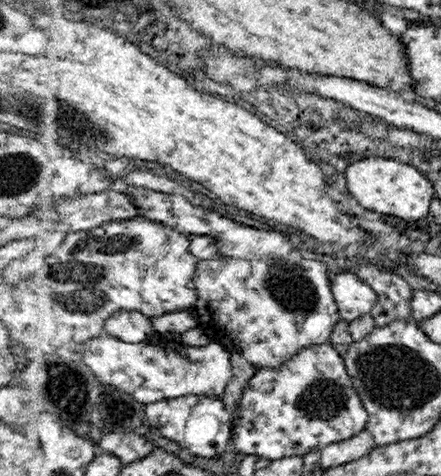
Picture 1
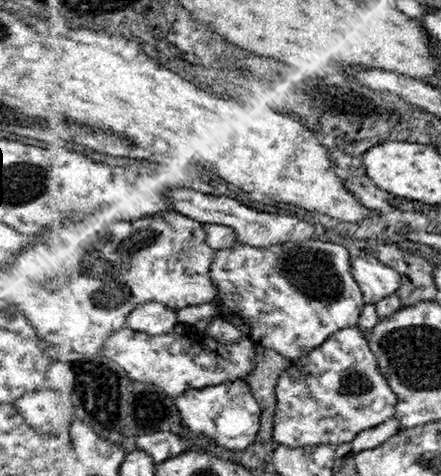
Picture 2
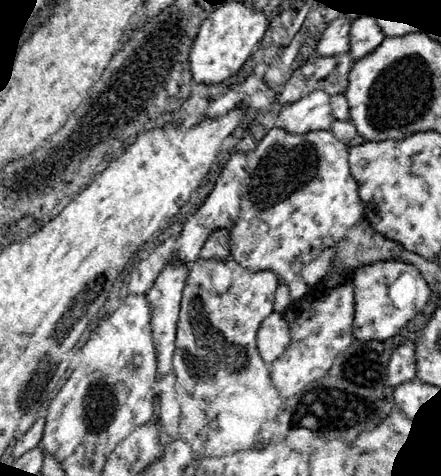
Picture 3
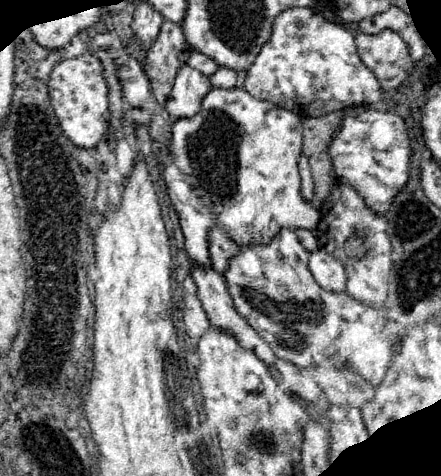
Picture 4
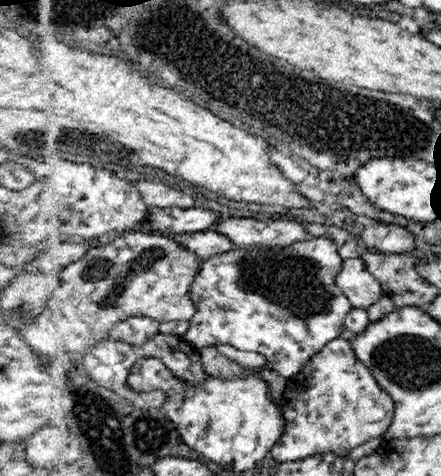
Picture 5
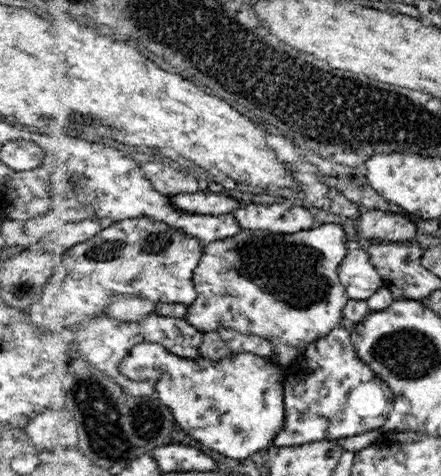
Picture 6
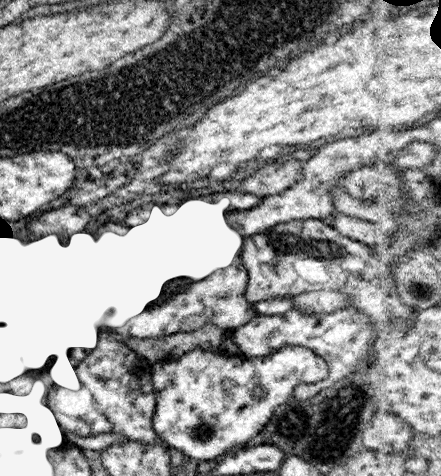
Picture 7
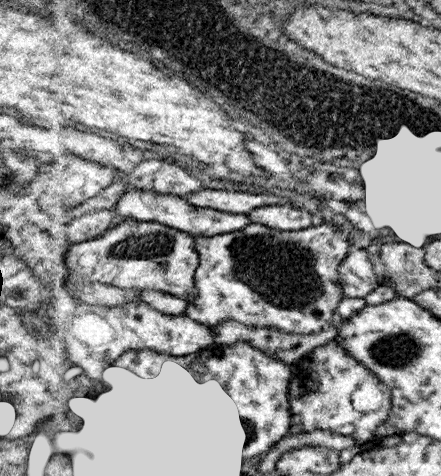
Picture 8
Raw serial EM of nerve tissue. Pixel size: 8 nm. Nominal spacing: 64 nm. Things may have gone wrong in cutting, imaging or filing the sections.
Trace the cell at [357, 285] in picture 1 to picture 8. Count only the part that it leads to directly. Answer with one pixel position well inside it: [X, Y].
[357, 274]

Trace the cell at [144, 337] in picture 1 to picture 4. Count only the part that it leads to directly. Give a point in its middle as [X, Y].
[328, 270]

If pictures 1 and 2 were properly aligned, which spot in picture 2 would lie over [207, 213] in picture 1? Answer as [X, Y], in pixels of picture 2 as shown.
[227, 204]

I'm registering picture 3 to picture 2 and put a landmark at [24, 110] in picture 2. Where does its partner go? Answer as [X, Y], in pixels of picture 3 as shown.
[32, 374]

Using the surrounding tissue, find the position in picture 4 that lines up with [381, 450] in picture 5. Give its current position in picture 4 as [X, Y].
[327, 3]

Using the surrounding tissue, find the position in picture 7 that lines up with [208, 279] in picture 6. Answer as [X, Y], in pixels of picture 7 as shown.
[232, 279]

